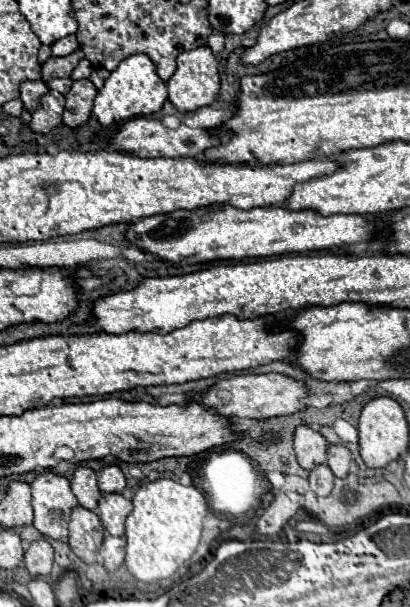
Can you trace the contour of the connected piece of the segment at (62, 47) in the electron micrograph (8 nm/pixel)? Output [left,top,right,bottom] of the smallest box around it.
[51,34,77,56]

